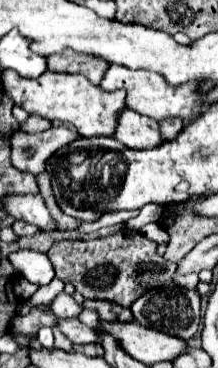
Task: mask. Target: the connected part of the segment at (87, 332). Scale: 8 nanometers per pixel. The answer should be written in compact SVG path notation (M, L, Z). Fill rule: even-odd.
M59 319L57 327L69 337L73 339L73 343L99 343L99 333L93 327L83 325L79 319Z

